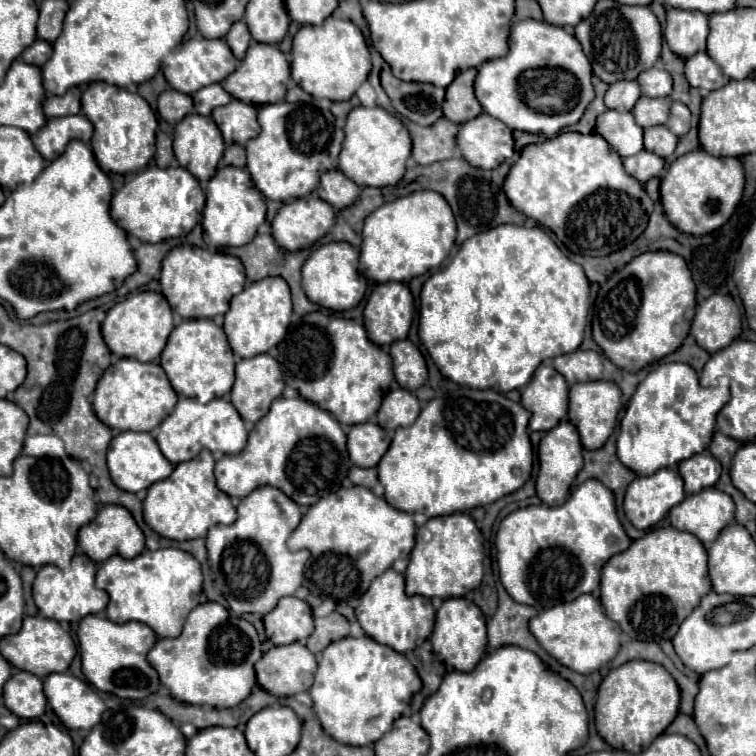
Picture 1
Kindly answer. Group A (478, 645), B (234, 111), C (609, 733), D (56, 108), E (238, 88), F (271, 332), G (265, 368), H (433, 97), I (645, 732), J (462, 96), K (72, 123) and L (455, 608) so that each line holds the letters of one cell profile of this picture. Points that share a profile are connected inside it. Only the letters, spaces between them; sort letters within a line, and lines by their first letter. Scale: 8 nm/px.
A L
B
C I
D
E
F
G
H
J
K

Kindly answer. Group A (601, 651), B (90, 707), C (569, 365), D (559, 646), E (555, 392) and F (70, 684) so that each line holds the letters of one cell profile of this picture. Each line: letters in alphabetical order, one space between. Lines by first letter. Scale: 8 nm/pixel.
A D
B F
C
E

